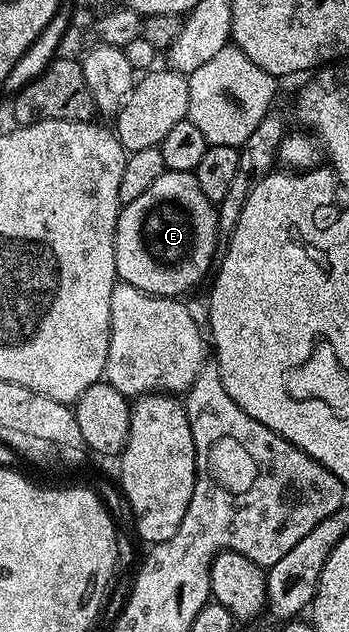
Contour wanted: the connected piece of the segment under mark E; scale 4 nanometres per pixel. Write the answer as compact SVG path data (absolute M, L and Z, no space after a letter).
M164 169L163 174L157 176L157 180L153 180L153 184L149 184L149 188L145 188L145 192L141 192L141 196L137 196L137 200L126 203L120 209L117 228L115 229L115 272L118 281L133 284L133 288L141 288L146 294L155 294L158 298L179 298L183 296L186 290L193 289L207 273L207 277L212 273L213 263L217 258L215 245L219 241L221 242L221 235L219 233L219 212L216 203L211 202L209 196L205 196L205 192L201 192L201 184L197 184L194 173L190 170L177 172L176 170Z

